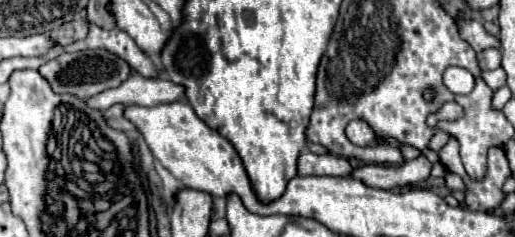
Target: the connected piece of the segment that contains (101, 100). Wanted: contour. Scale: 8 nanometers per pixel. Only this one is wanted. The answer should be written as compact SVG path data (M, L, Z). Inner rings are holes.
M131 75L119 87L107 89L107 91L91 97L87 103L91 107L105 111L115 103L151 107L151 105L159 105L159 103L171 103L181 97L183 97L183 87L169 83L167 79L145 79L141 75Z

